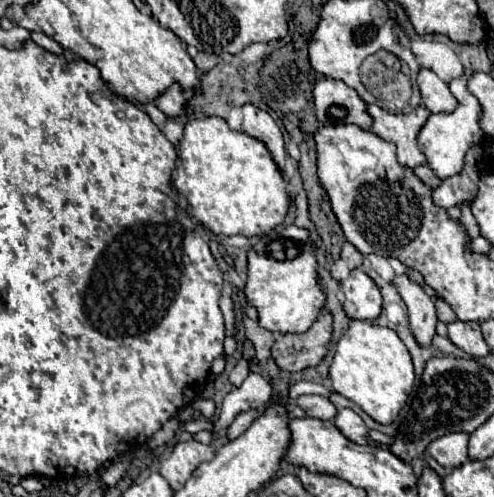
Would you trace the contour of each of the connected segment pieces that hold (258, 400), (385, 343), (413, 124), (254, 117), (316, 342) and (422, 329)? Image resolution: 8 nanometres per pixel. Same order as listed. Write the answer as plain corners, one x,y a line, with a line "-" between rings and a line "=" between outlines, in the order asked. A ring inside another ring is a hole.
249,373
249,377
243,381
243,385
239,389
233,389
225,401
223,401
223,409
221,409
221,417
215,422
211,432
217,433
220,429
227,429
235,415
241,411
249,411
249,409
263,409
273,401
273,385
263,379
257,373
=
355,319
337,345
337,353
329,367
329,379
335,393
357,403
377,423
389,425
405,405
415,373
409,351
393,329
=
369,105
367,113
373,119
371,131
383,141
389,141
397,147
397,159
405,167
417,167
425,163
425,155
417,147
417,133
431,115
423,105
413,109
407,115
393,115
377,105
=
245,105
243,107
243,131
259,141
265,143
265,147
269,149
271,157
275,159
279,171
285,175
285,147
283,147
283,135
277,127
277,123
271,119
269,113
253,107
253,105
=
321,313
309,331
301,335
283,335
271,347
271,357
281,371
295,373
317,367
327,353
331,337
331,315
=
399,275
393,279
401,299
405,301
409,309
409,329
417,341
419,347
431,347
431,339
435,335
435,305
429,295
417,285
411,283
407,275

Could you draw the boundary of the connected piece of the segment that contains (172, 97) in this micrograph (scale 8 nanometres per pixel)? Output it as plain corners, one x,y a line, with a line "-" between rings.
177,85
169,87
165,95
157,99
157,107
167,115
167,117
177,117
185,113
185,103
193,97
193,93
183,93

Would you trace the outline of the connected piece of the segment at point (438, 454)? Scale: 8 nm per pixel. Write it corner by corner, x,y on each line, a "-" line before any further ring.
447,433
429,443
427,451
443,467
459,467
469,461
467,457
467,433

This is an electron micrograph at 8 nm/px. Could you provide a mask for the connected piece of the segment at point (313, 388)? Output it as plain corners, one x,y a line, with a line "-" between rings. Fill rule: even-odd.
309,381
297,382
289,389
289,397
297,399
304,394
317,393
317,395
327,395
327,389
323,385
315,385

